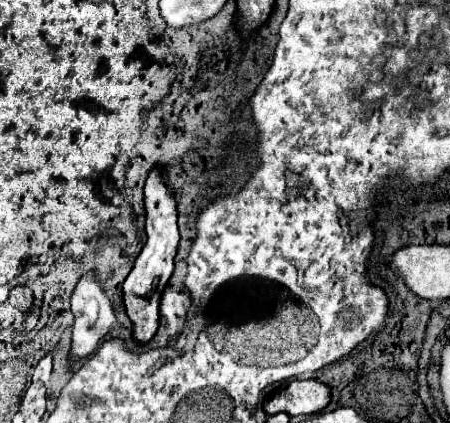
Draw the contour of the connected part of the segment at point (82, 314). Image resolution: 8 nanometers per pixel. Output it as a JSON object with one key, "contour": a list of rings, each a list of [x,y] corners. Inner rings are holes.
{"contour":[[[89,271],[85,273],[73,295],[71,295],[71,311],[75,315],[75,325],[73,325],[73,337],[71,337],[71,361],[77,361],[81,357],[87,357],[91,355],[97,347],[99,347],[99,341],[107,335],[107,331],[113,327],[115,323],[115,313],[113,313],[113,307],[111,307],[111,301],[109,297],[105,295],[99,279],[97,279],[97,273],[95,271]]]}

